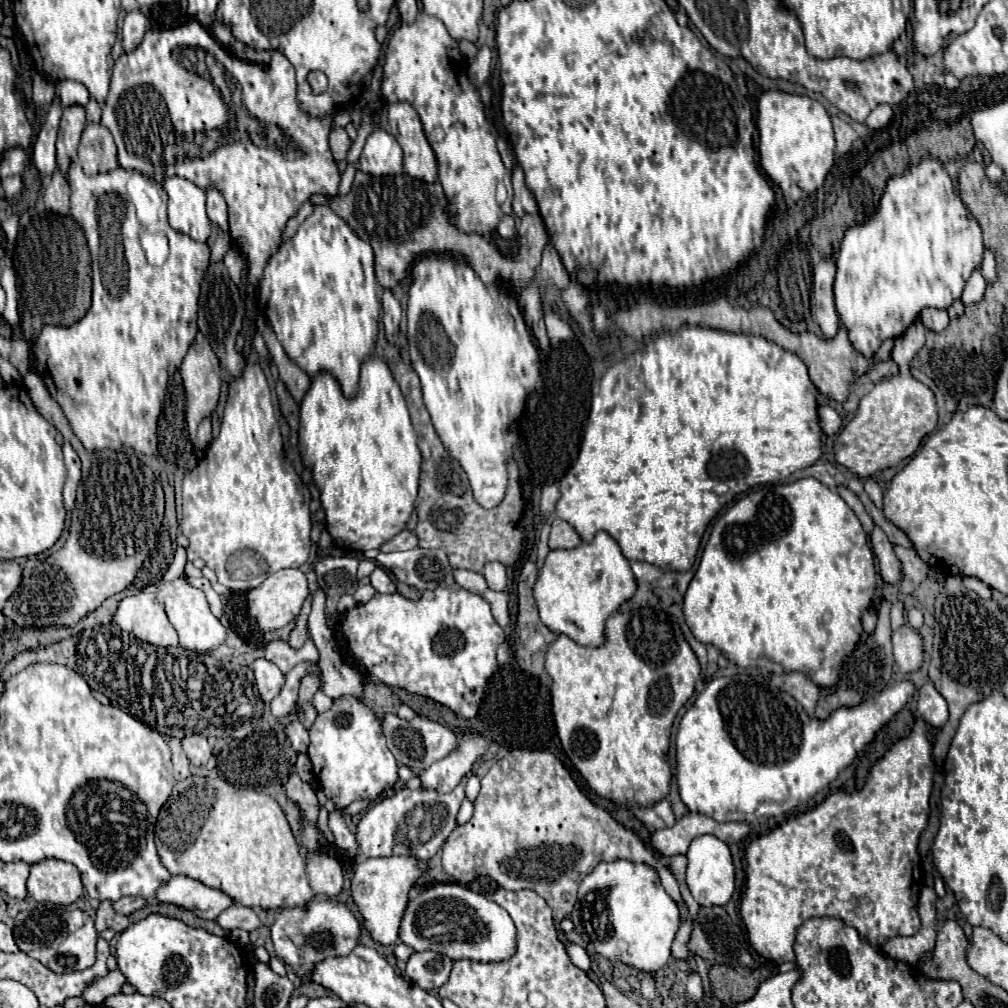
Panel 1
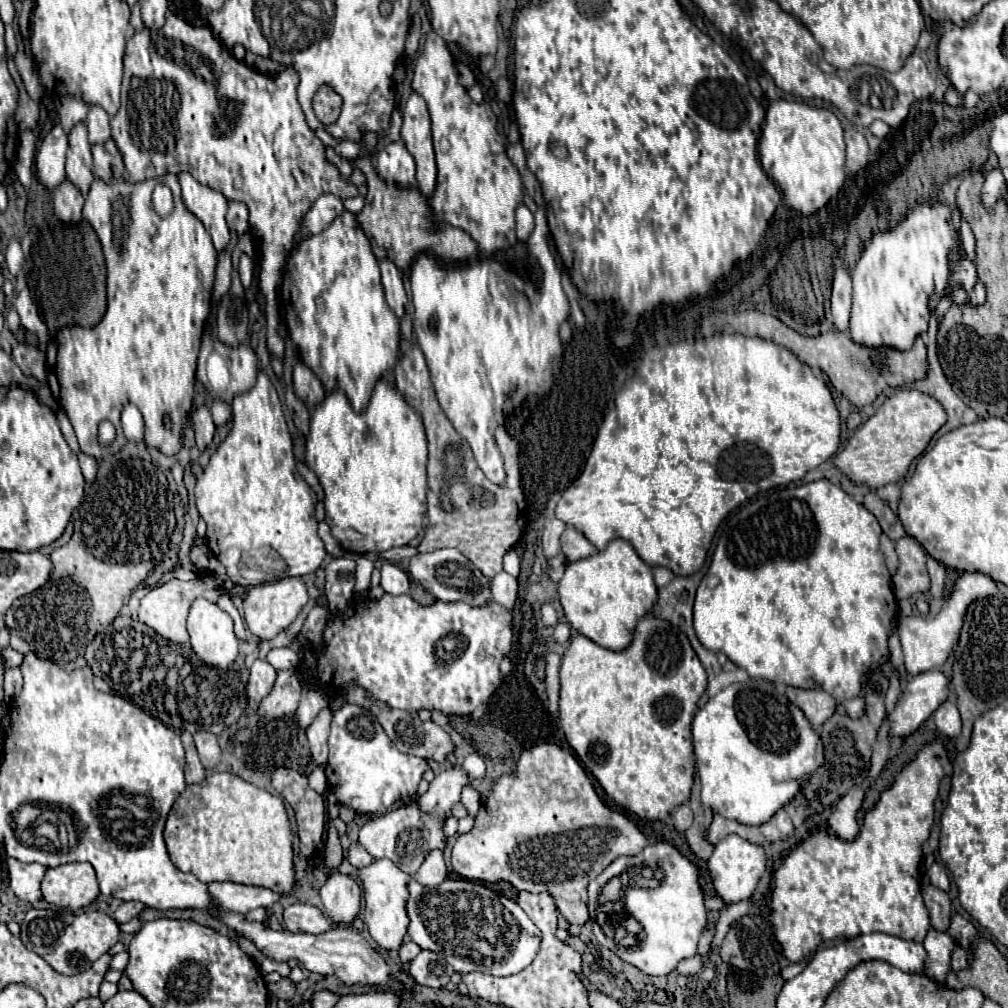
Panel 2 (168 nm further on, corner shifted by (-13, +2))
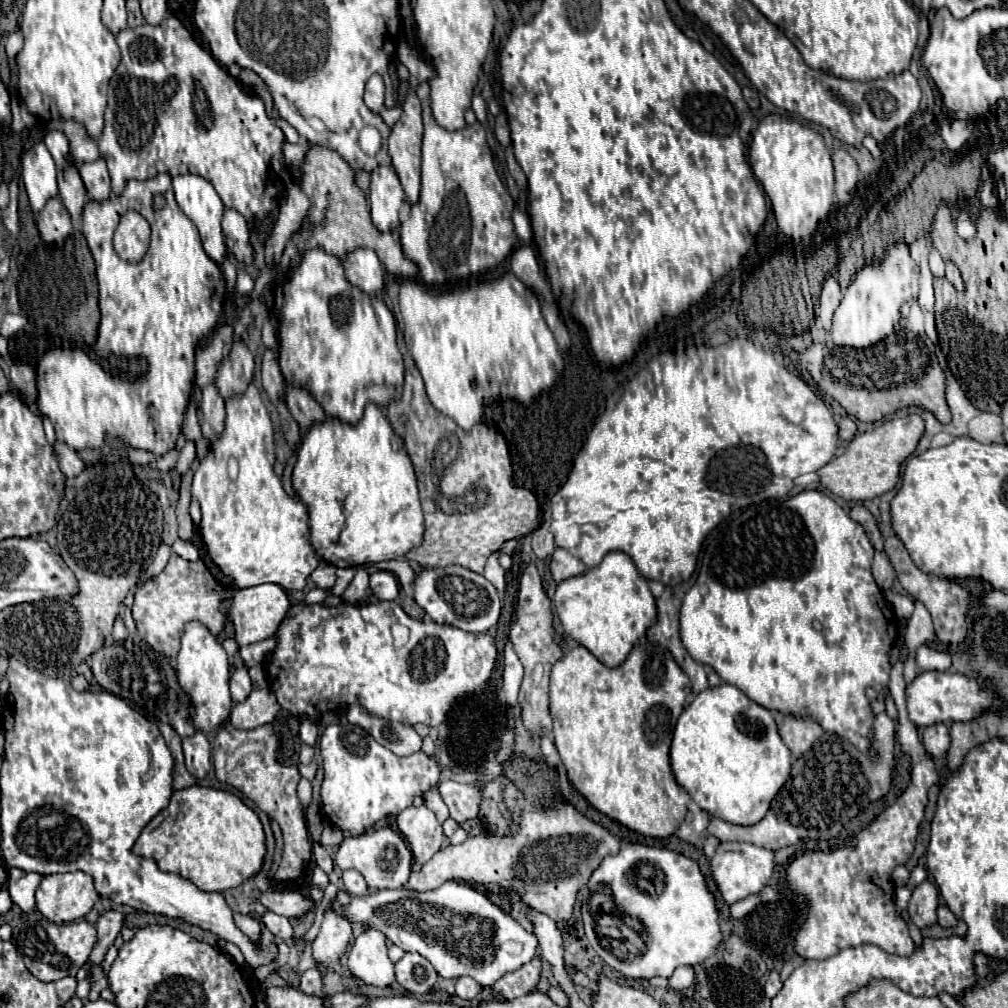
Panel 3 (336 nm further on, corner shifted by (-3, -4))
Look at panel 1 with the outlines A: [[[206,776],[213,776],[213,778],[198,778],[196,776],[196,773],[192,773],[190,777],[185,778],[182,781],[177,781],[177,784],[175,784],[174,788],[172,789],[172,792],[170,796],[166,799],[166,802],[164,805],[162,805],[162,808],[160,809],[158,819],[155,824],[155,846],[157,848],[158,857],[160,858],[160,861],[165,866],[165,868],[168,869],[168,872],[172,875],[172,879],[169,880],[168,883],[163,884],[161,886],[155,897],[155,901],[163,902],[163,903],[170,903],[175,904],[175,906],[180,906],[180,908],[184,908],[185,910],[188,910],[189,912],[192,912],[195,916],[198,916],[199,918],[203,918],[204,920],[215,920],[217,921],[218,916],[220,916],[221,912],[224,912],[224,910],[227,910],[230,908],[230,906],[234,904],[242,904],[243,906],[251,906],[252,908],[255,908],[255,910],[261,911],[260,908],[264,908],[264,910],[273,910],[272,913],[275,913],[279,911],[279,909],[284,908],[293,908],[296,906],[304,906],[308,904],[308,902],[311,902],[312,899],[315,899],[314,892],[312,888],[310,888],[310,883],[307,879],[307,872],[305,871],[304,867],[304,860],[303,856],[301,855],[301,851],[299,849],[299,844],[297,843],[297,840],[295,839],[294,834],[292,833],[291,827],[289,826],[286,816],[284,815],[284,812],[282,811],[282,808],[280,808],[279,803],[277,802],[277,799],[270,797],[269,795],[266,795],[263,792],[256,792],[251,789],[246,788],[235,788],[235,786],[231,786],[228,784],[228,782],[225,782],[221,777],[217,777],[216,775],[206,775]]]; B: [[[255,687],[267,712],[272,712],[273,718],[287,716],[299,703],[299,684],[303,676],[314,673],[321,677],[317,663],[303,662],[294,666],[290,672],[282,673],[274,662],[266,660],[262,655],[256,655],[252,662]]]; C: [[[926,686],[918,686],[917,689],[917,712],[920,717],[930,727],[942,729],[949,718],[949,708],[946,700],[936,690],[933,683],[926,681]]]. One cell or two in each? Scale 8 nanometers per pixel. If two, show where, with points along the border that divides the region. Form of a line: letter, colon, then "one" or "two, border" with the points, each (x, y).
A: two, border (172, 875), (183, 874), (197, 879), (209, 887), (215, 887), (227, 893), (235, 903)
B: two, border (285, 674), (282, 687), (267, 707)
C: one

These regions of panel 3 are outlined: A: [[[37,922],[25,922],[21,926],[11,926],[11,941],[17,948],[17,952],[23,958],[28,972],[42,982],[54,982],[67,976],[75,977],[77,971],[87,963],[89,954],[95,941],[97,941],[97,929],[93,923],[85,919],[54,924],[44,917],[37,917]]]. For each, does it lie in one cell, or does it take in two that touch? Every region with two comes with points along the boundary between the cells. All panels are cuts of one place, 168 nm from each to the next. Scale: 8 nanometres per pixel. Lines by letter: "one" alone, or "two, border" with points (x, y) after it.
A: one

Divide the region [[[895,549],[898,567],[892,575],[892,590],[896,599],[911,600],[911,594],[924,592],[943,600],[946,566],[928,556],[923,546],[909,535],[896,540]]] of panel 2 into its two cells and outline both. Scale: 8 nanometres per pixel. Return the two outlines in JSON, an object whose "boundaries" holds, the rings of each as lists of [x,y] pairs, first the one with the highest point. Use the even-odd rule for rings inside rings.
{"boundaries":[[[[907,535],[895,541],[898,567],[892,575],[892,590],[896,599],[913,598],[911,594],[930,590],[930,576],[926,567],[927,552],[915,538]]],[[[927,556],[926,567],[930,576],[930,590],[928,590],[928,594],[929,596],[933,594],[933,598],[940,598],[939,601],[941,601],[945,598],[944,584],[946,583],[946,566],[941,564],[941,562],[937,562],[935,558]]]]}

